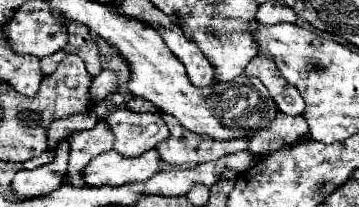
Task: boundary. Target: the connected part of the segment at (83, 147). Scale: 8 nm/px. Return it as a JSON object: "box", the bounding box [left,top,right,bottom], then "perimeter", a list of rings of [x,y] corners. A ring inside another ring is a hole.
{"box":[68,122,112,186],"perimeter":[[[98,122],[92,130],[82,130],[72,134],[70,144],[70,160],[68,160],[68,178],[72,186],[84,186],[80,176],[82,168],[96,158],[98,154],[112,150],[112,130],[106,122]]]}

